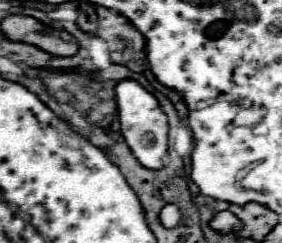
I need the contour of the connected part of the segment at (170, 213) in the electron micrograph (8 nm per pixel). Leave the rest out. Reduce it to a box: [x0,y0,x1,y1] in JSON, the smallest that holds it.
[160,205,180,227]

